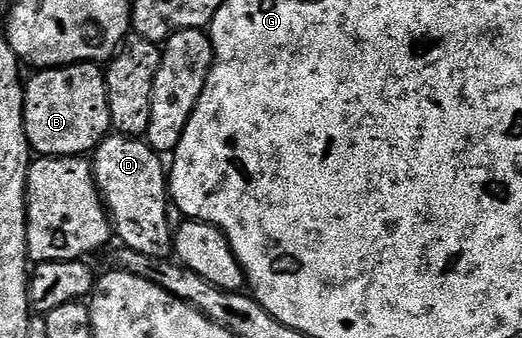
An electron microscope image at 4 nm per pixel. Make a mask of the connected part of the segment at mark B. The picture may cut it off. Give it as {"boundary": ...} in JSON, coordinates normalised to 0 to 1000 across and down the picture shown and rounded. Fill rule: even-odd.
{"boundary":[[[115,192],[63,222],[46,251],[46,388],[59,444],[84,464],[148,464],[186,441],[215,382],[197,195]]]}

